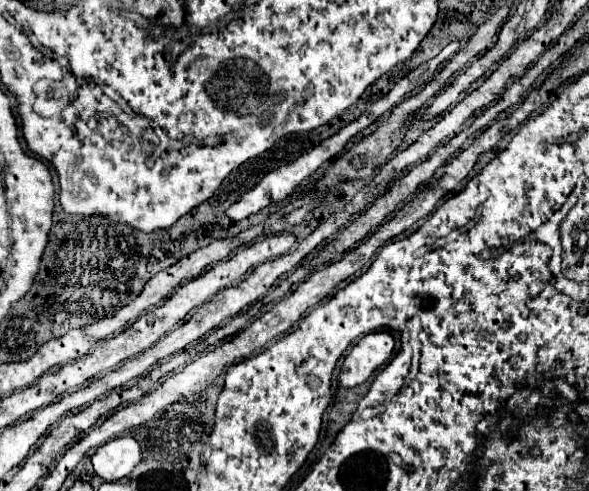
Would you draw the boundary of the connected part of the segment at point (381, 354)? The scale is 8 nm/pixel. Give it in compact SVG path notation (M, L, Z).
M389 331L367 333L343 359L339 371L339 383L343 387L355 387L365 383L393 353L395 339Z

